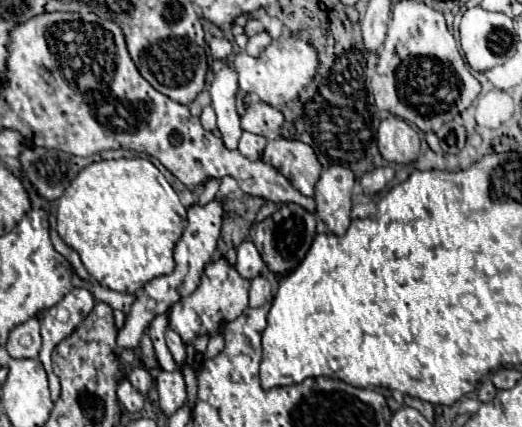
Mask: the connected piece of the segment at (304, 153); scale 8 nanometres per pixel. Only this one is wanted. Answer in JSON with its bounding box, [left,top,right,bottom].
[261,137,321,197]

